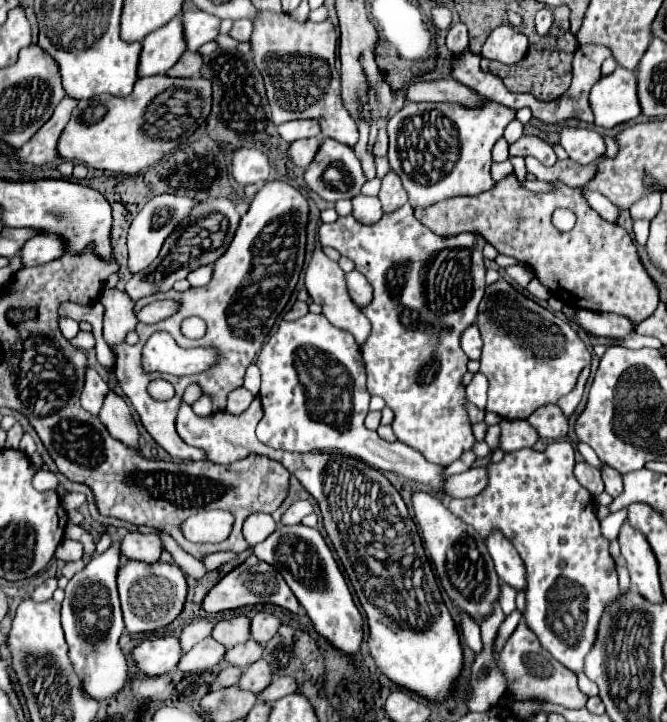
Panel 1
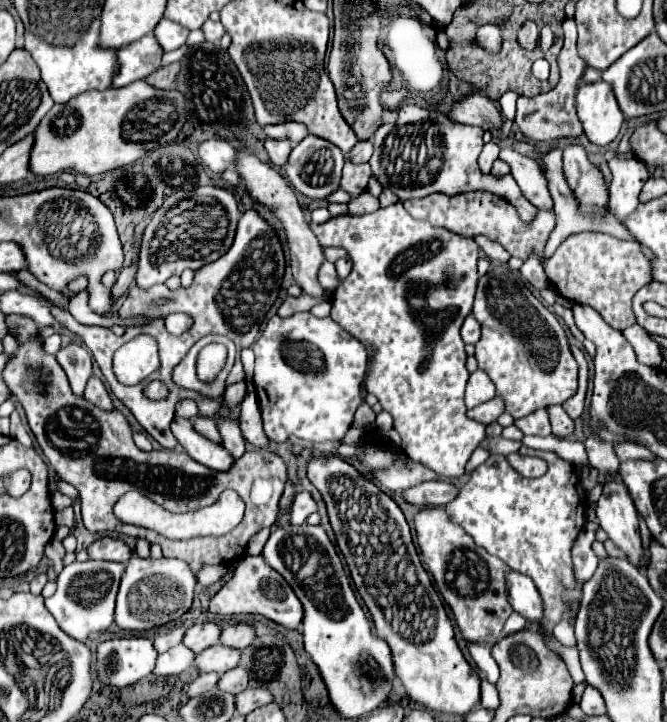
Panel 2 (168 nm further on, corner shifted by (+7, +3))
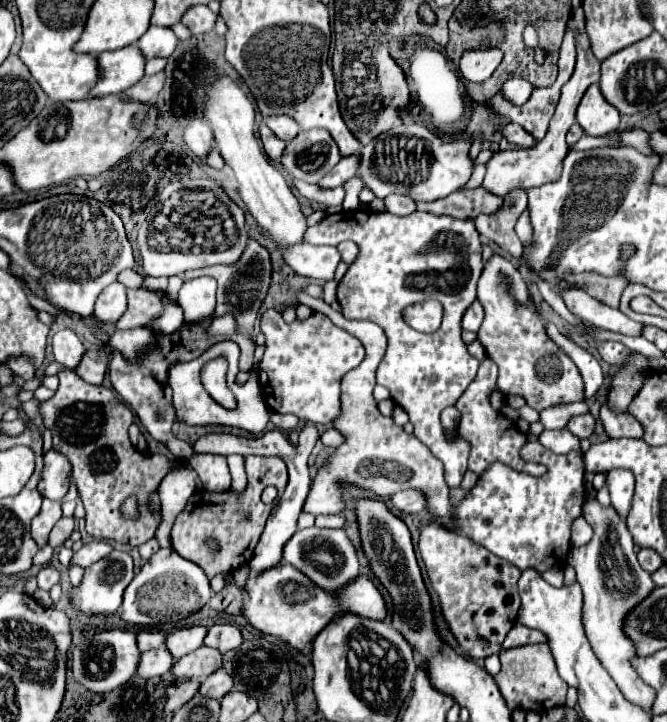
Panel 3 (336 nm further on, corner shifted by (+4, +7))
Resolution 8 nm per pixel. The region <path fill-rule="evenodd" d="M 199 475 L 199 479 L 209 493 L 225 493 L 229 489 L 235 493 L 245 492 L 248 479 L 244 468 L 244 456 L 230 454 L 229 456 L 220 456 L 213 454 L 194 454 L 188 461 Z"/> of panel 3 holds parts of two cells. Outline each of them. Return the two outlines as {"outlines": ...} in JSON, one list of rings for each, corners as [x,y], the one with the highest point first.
{"outlines":[[[[194,454],[188,461],[199,475],[199,479],[209,493],[225,493],[232,485],[226,456]]],[[[230,454],[226,457],[231,474],[232,485],[230,490],[235,493],[245,492],[248,479],[244,468],[244,456]]]]}

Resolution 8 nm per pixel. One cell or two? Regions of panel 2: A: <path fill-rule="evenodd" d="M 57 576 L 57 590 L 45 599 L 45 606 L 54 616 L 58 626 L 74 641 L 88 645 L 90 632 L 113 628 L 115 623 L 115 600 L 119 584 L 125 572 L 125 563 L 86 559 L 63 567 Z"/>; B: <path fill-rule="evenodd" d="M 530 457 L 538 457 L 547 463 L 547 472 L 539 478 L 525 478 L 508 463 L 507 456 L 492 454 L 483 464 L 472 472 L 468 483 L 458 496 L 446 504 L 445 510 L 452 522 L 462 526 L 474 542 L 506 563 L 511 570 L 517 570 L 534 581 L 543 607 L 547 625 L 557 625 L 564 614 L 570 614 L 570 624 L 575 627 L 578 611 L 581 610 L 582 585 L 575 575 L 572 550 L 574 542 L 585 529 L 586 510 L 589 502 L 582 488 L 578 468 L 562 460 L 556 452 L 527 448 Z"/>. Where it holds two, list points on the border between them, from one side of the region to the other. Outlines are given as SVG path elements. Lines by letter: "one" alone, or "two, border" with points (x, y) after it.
A: one
B: one

